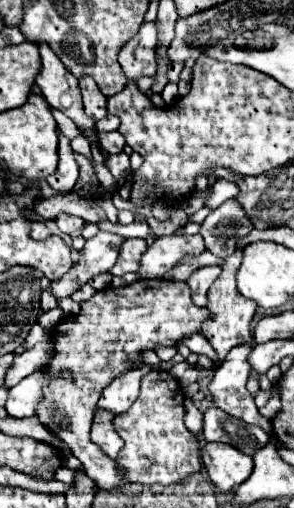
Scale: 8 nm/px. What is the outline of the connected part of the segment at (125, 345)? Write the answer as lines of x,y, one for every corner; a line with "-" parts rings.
138,279
126,287
108,287
94,293
88,301
80,303
78,315
64,317
56,327
52,327
50,341
54,343
54,355
46,367
46,375
50,375
50,385
56,385
56,381
62,379
62,371
68,371
70,377
64,379
56,391
42,391
44,397
34,415
68,445
72,455
82,463
86,475
92,477
98,487
112,489
128,483
118,473
116,463
90,441
92,411
98,395
118,375
124,375
130,367
138,367
142,351
156,349
158,345
178,345
184,337
200,333
200,327
208,317
210,313
204,307
192,303
190,287
186,283

